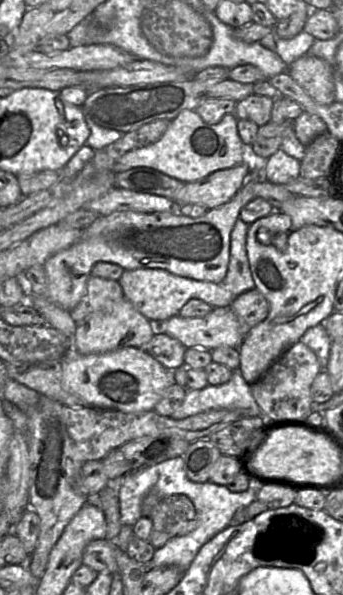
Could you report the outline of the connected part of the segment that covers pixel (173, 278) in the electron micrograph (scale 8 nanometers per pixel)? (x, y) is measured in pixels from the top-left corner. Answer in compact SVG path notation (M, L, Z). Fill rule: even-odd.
M162 269L124 270L118 282L122 288L124 298L153 323L161 323L178 315L181 308L190 299L203 300L216 308L230 307L236 298L233 293L220 284L177 276Z

